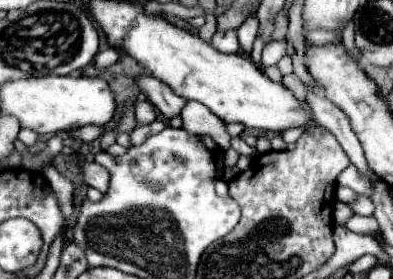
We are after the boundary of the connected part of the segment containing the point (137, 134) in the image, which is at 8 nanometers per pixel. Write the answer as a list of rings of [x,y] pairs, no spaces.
[[[154,120],[154,122],[148,124],[148,126],[136,126],[136,128],[130,132],[130,142],[132,142],[132,146],[140,146],[140,144],[144,144],[150,136],[162,132],[164,126],[166,126],[166,124],[164,124],[162,120]]]

